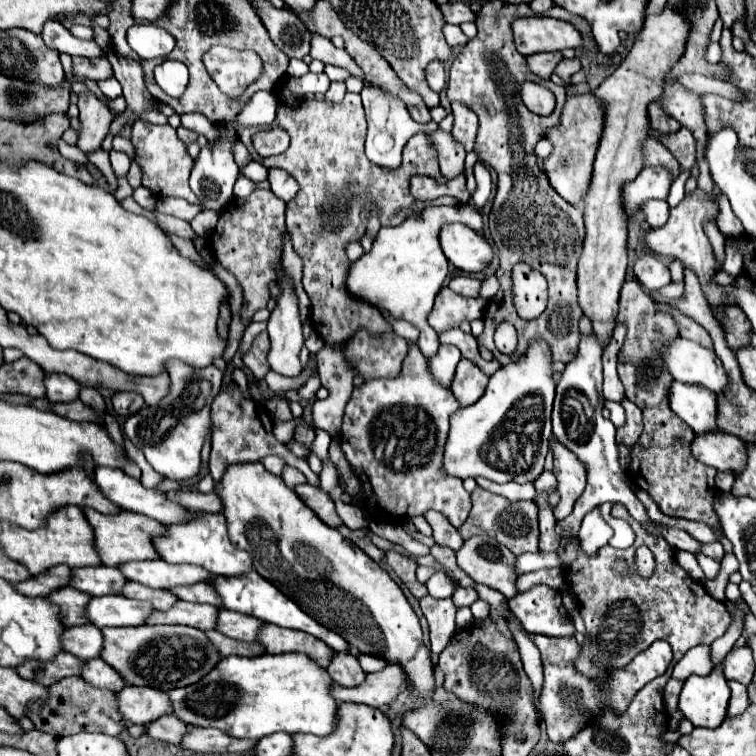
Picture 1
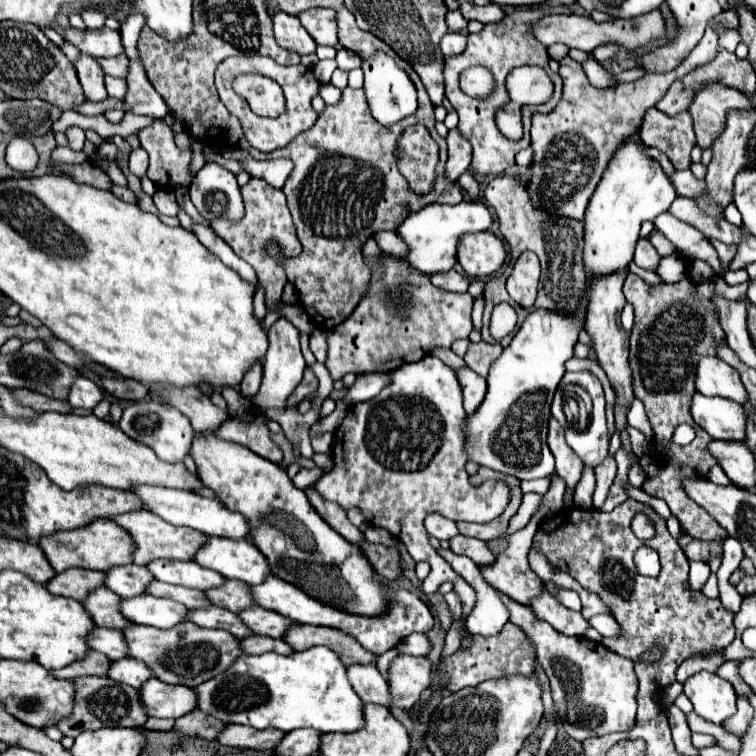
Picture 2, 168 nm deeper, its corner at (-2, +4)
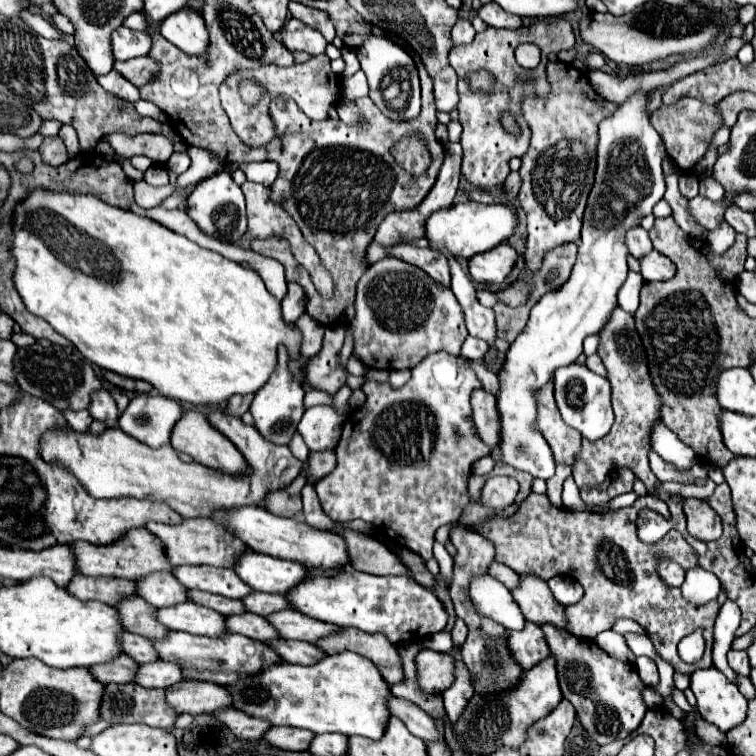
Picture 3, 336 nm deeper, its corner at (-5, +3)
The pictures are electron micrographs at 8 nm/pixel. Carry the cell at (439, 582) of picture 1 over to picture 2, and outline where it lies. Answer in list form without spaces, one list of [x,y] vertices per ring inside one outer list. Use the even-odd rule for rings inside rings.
[[[425,355],[417,363],[405,363],[391,373],[391,383],[377,397],[363,403],[355,403],[351,407],[351,415],[355,417],[355,421],[343,421],[335,437],[335,467],[331,473],[323,475],[323,481],[315,483],[317,491],[327,501],[335,501],[343,509],[359,507],[373,527],[383,527],[393,537],[401,539],[415,561],[431,563],[431,573],[423,581],[423,591],[429,595],[439,591],[439,587],[445,581],[453,581],[453,591],[463,601],[463,615],[469,615],[469,611],[475,605],[475,591],[451,569],[451,565],[443,557],[437,555],[437,551],[433,551],[427,539],[427,531],[423,527],[423,519],[427,513],[437,511],[453,521],[491,521],[497,515],[501,515],[501,511],[507,507],[509,487],[502,480],[487,480],[486,484],[480,487],[474,487],[469,483],[469,475],[465,471],[465,449],[461,433],[463,419],[467,413],[461,403],[461,387],[457,383],[455,371],[433,355]]]

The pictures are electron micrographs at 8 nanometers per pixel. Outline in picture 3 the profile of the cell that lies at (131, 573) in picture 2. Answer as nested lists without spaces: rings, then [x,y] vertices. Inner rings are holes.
[[[156,572],[138,580],[138,596],[154,604],[156,608],[168,608],[188,602],[188,588],[184,588],[170,572]]]

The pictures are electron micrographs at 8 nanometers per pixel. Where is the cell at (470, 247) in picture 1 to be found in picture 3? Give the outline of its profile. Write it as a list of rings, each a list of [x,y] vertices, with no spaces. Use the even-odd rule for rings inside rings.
[[[500,244],[488,252],[476,254],[468,260],[468,270],[474,282],[480,284],[502,284],[512,272],[518,260],[516,250],[510,244]]]

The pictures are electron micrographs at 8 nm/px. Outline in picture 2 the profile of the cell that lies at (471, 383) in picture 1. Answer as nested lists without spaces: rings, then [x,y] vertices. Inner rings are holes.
[[[461,367],[457,369],[457,379],[461,383],[461,389],[463,389],[463,407],[467,413],[473,413],[483,397],[485,397],[485,391],[487,391],[487,383],[481,375],[477,375],[473,369],[469,367]]]

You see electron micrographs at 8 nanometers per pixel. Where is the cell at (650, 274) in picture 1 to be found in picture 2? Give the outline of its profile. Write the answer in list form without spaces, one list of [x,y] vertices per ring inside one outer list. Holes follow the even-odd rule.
[[[639,239],[635,247],[635,257],[633,261],[649,271],[657,271],[657,265],[661,261],[661,255],[655,251],[655,247],[649,243],[649,239]]]

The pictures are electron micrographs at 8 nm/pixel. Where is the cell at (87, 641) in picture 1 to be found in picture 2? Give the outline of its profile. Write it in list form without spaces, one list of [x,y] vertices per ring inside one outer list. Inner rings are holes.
[[[95,627],[95,629],[87,635],[87,645],[89,645],[93,651],[99,651],[99,653],[107,655],[111,661],[113,661],[113,659],[123,659],[123,657],[127,657],[125,639],[123,639],[121,631],[117,631],[117,629]]]

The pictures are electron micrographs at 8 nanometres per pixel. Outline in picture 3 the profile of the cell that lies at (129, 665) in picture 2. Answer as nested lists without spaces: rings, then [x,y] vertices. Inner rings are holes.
[[[164,660],[142,664],[140,672],[136,674],[136,682],[144,688],[170,688],[180,680],[184,680],[182,668],[174,662],[164,662]]]

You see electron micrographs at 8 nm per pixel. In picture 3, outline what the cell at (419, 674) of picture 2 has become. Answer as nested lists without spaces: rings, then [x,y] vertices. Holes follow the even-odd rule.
[[[422,650],[416,656],[418,682],[424,692],[444,692],[454,682],[454,656],[434,650]]]

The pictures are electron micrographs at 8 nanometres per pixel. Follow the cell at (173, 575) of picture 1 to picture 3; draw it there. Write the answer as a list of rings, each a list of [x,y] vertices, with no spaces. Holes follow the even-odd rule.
[[[178,566],[174,568],[174,576],[190,590],[196,588],[226,598],[244,598],[250,592],[254,592],[230,568],[224,570],[224,568],[208,568],[208,566]]]

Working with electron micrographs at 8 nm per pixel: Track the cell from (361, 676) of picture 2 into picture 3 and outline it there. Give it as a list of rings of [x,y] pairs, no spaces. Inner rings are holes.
[[[390,696],[388,706],[390,706],[390,712],[396,718],[400,718],[414,736],[418,736],[418,738],[422,738],[426,742],[438,742],[438,740],[442,740],[440,732],[436,728],[434,718],[430,714],[426,714],[422,708],[418,708],[416,704]]]

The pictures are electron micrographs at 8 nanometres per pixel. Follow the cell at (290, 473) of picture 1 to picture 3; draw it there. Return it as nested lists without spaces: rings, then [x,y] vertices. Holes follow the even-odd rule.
[[[334,450],[310,452],[310,458],[308,458],[308,462],[310,462],[310,478],[308,478],[308,482],[320,480],[324,474],[328,474],[334,468],[334,460],[336,460]]]

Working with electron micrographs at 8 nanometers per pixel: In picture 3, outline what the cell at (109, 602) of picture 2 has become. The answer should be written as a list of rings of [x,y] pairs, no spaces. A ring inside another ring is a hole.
[[[132,596],[128,600],[122,600],[116,606],[116,610],[120,614],[122,626],[128,632],[146,636],[150,640],[160,640],[160,638],[168,636],[168,632],[170,632],[170,628],[166,628],[164,624],[160,624],[156,620],[156,608],[140,596]]]

